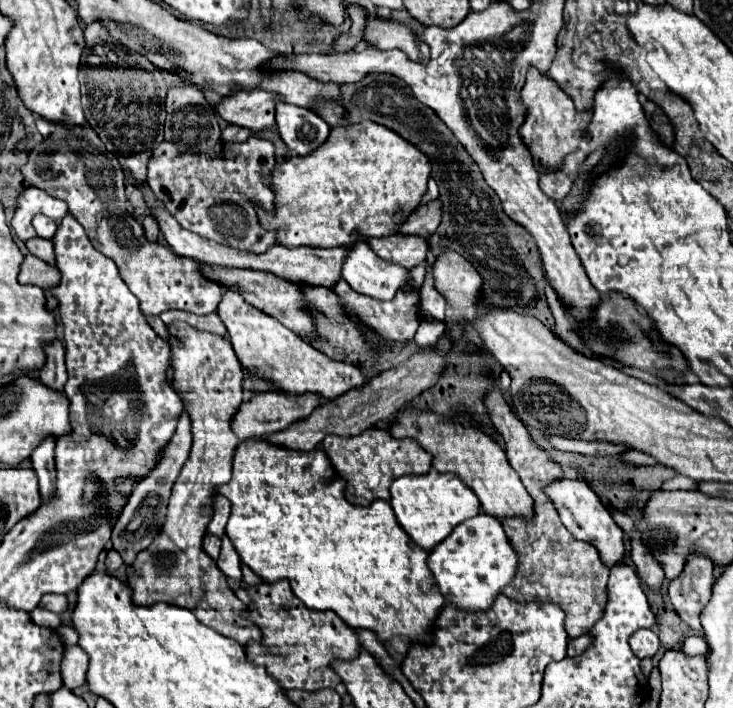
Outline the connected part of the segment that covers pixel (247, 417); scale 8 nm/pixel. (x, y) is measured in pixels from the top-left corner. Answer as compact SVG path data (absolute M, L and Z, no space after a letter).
M258 392L254 394L248 402L244 402L238 410L238 414L232 420L232 428L234 434L240 440L248 440L248 438L262 438L262 436L270 436L274 432L280 432L284 428L288 428L290 424L294 424L300 418L306 418L318 404L322 402L320 396L316 394L302 394L302 396L290 396L286 392Z

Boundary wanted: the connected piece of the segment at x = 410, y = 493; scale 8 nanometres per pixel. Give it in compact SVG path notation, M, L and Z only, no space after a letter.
M434 468L422 476L408 474L398 478L392 488L392 510L400 522L400 526L406 530L406 534L424 550L432 550L436 544L440 544L458 524L464 520L476 516L480 512L480 502L472 488L468 488L458 476L452 476L448 472L440 474Z

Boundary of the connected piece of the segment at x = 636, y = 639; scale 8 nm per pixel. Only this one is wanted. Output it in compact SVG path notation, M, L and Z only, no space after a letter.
M648 628L636 630L630 636L630 648L642 660L642 658L654 656L660 650L660 640L658 640L658 636L656 636L654 630L648 630Z

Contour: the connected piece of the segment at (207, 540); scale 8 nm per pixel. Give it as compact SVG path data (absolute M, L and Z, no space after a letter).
M206 534L206 536L204 536L204 550L206 550L206 554L208 554L212 560L216 560L216 558L218 558L218 552L220 552L220 538L216 538L216 536L212 536L212 534Z

